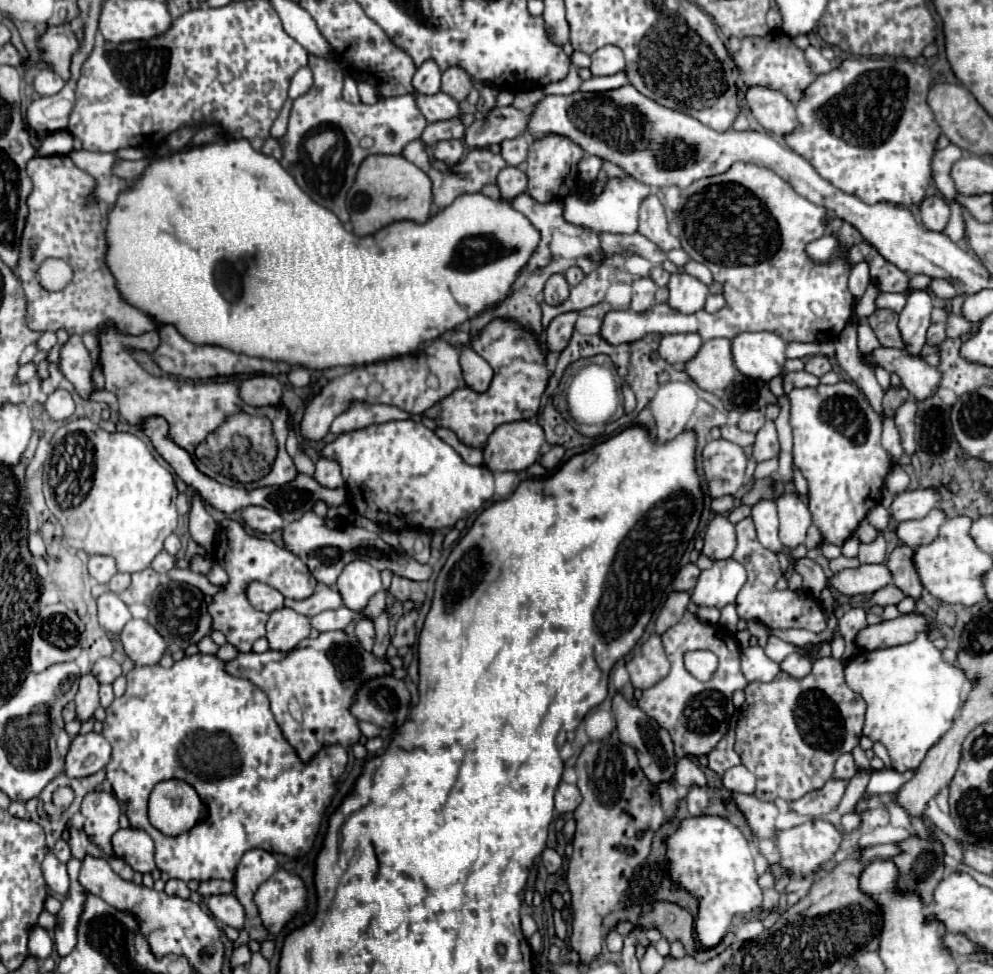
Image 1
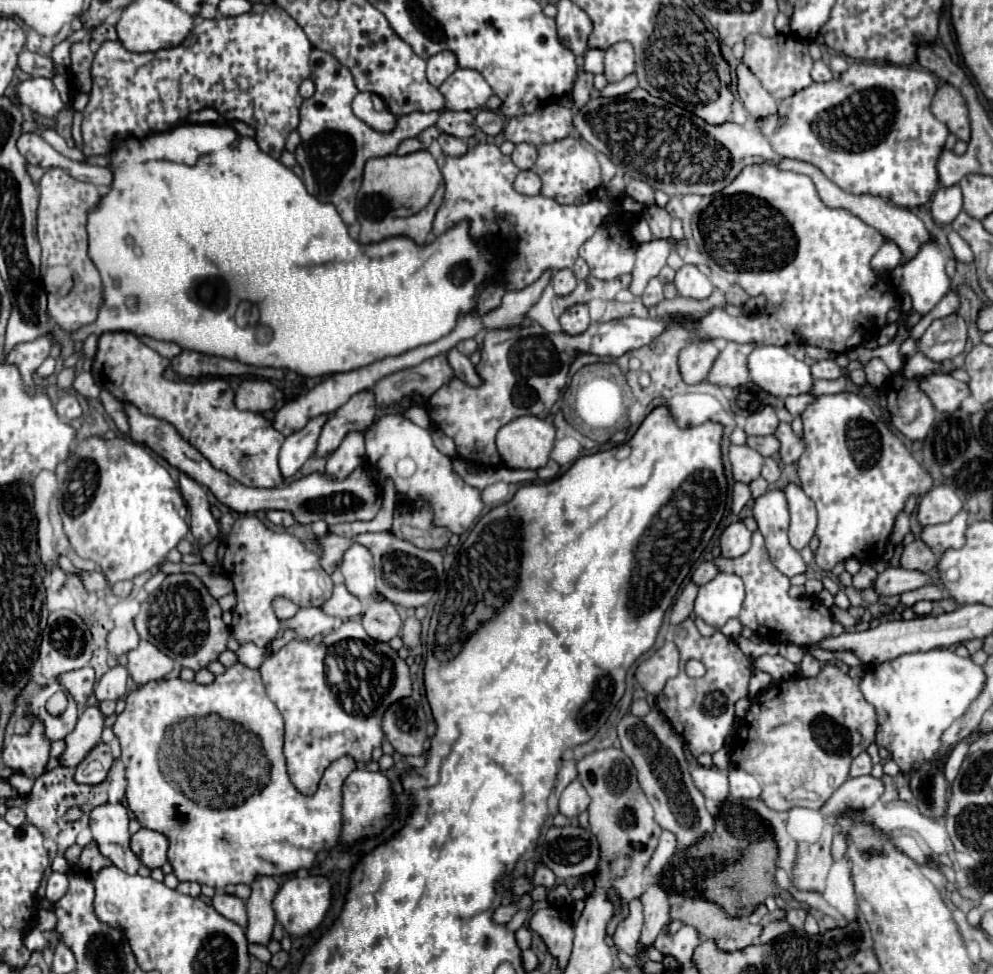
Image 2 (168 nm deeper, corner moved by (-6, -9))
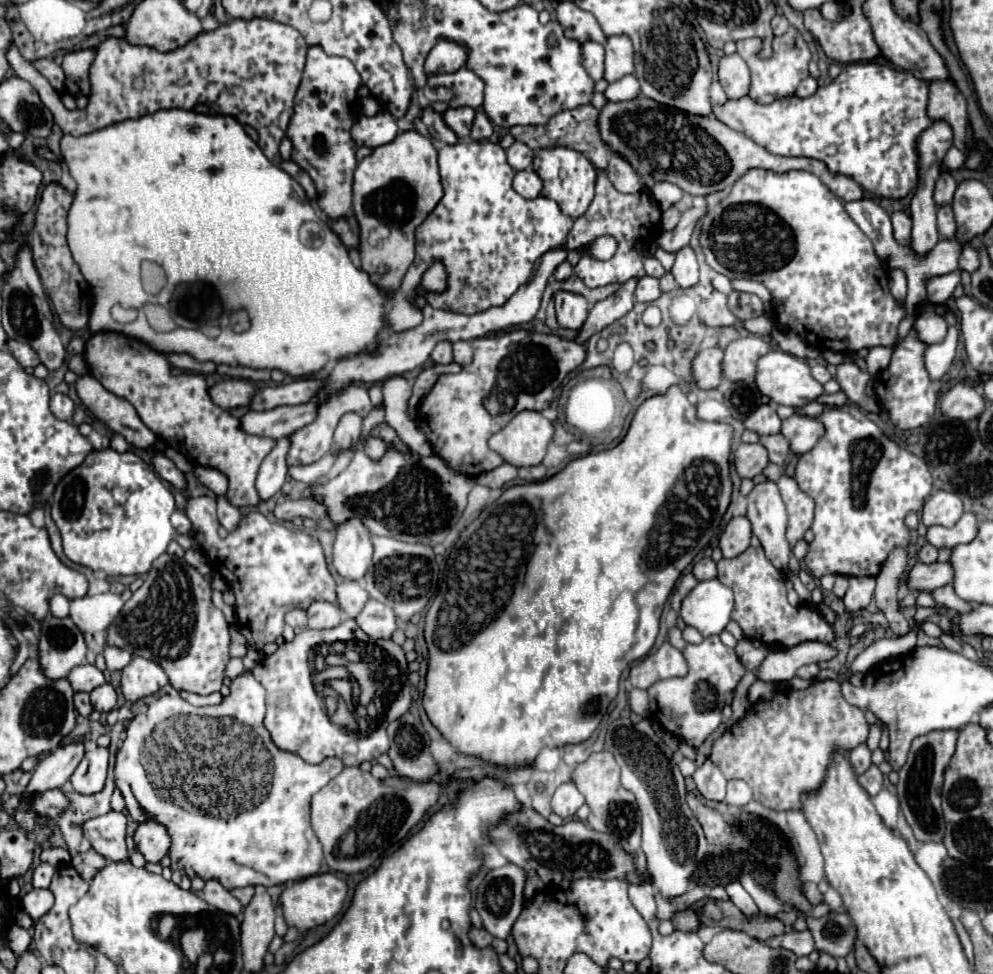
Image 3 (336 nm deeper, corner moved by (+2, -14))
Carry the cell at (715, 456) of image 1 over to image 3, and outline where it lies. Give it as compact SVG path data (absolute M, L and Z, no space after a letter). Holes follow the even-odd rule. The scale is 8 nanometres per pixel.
M739 444L735 450L735 470L741 478L753 478L769 464L767 450L761 444Z

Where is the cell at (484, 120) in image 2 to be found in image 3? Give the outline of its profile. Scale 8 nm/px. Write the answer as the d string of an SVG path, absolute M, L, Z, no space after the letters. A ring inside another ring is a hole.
M477 110L475 120L473 120L473 128L471 128L471 138L473 140L487 140L493 134L493 124L487 118L487 114L483 110Z

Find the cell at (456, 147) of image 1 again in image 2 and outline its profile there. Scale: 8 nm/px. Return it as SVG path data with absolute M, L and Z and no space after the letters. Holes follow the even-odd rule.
M447 133L439 135L439 145L441 145L445 155L453 155L453 157L465 155L465 151L467 151L467 143L463 139L457 139L457 137L447 135Z

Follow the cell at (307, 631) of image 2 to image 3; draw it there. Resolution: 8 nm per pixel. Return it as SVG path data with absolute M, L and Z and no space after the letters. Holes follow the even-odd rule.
M313 602L307 608L307 628L325 630L335 628L341 622L341 608L329 602Z

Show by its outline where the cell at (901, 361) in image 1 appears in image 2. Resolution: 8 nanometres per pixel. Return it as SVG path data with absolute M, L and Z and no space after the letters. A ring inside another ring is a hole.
M943 373L925 375L921 381L921 389L929 395L937 411L947 411L947 413L957 411L963 399L971 395L967 383L961 383L951 375L943 375Z

